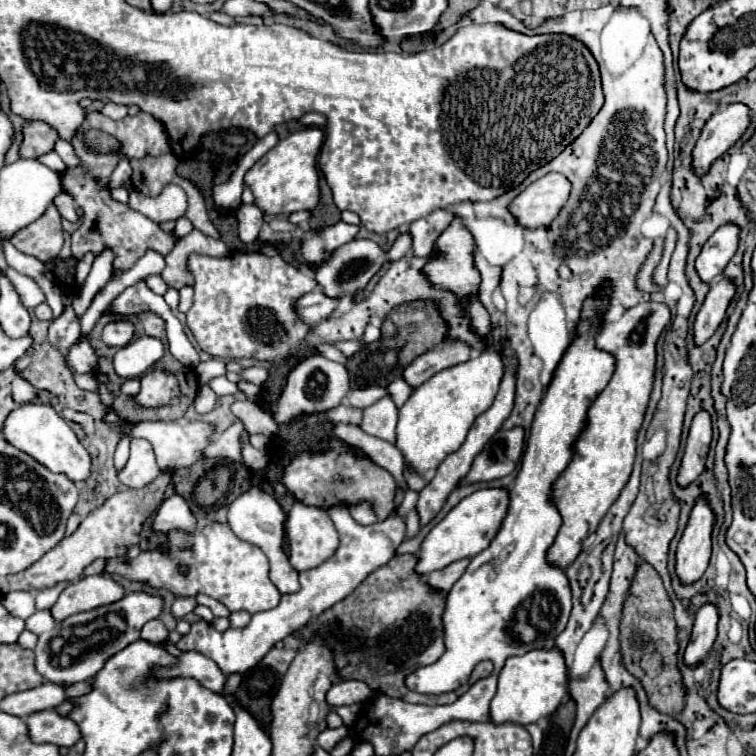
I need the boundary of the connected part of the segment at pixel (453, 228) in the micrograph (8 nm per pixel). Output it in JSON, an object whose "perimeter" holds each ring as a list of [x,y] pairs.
{"perimeter":[[[459,216],[453,218],[453,222],[445,228],[445,232],[437,238],[433,254],[435,258],[429,258],[429,262],[421,268],[421,272],[427,276],[427,280],[441,290],[449,290],[453,292],[465,306],[465,312],[469,316],[471,322],[471,330],[477,332],[485,342],[491,336],[491,316],[485,310],[485,306],[479,302],[479,284],[481,284],[481,274],[475,268],[475,238],[471,234],[471,230],[467,228],[467,224],[463,224],[463,220]]]}

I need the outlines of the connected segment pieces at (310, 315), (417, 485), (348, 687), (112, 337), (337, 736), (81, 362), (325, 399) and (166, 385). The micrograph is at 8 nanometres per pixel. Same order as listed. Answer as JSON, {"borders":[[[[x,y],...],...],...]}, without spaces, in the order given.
{"borders":[[[[313,290],[295,300],[295,310],[305,324],[319,324],[335,310],[337,304],[339,300],[329,300],[329,296],[325,296],[321,290]]],[[[405,466],[405,478],[407,478],[407,482],[409,482],[409,488],[415,490],[415,492],[423,490],[425,484],[429,482],[425,476],[415,476],[415,472],[411,472],[407,466]]],[[[345,680],[339,684],[333,684],[327,692],[327,704],[331,708],[345,706],[345,704],[363,704],[373,696],[373,690],[359,680]]],[[[117,320],[117,322],[109,322],[103,328],[103,342],[115,348],[123,348],[125,344],[129,344],[133,340],[135,334],[135,326],[129,320]]],[[[341,726],[341,728],[337,728],[337,730],[329,730],[329,728],[325,728],[319,736],[317,736],[317,746],[321,746],[323,750],[331,750],[341,738],[345,738],[345,736],[349,736],[349,730],[345,728],[345,726]]],[[[87,338],[77,340],[77,342],[69,348],[67,362],[69,362],[69,366],[71,366],[75,372],[79,372],[79,374],[95,372],[95,368],[97,368],[97,356],[95,356],[95,350],[93,350],[93,346],[89,344]]],[[[311,354],[309,358],[303,358],[289,372],[283,394],[277,402],[271,404],[271,410],[277,422],[289,422],[295,416],[305,416],[305,414],[325,412],[329,408],[335,408],[347,392],[349,392],[349,376],[347,376],[345,366],[339,362],[327,360],[321,354]]],[[[151,370],[141,376],[141,392],[135,396],[141,406],[165,406],[179,394],[177,380],[169,372]]]]}

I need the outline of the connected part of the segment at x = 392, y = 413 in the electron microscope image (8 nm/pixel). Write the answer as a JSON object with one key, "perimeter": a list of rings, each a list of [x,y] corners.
{"perimeter":[[[383,396],[379,402],[363,410],[363,422],[361,428],[377,438],[383,438],[387,442],[395,442],[395,424],[397,424],[397,406],[391,400],[391,396]]]}

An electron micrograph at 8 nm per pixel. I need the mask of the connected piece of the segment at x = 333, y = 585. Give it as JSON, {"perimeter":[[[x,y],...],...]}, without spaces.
{"perimeter":[[[329,508],[329,516],[331,516],[337,532],[341,534],[341,544],[339,544],[337,552],[329,560],[325,560],[321,566],[299,574],[299,584],[301,584],[299,592],[283,594],[277,608],[255,614],[251,618],[249,626],[245,626],[245,628],[229,628],[225,632],[217,632],[205,620],[197,620],[191,624],[189,634],[181,636],[181,640],[177,642],[177,648],[179,650],[185,650],[185,648],[197,650],[197,652],[209,656],[221,668],[221,672],[225,676],[245,674],[247,670],[257,666],[263,660],[263,656],[279,640],[293,634],[297,628],[301,628],[301,624],[307,624],[313,616],[319,616],[321,612],[325,612],[325,608],[331,608],[337,600],[343,600],[345,596],[349,596],[349,592],[353,592],[353,588],[357,588],[357,584],[361,584],[361,580],[365,580],[365,576],[369,576],[369,572],[373,572],[373,568],[387,564],[395,556],[397,546],[405,538],[405,520],[403,518],[389,516],[387,520],[377,522],[373,526],[359,526],[351,518],[349,512],[331,512],[331,508]]]}

